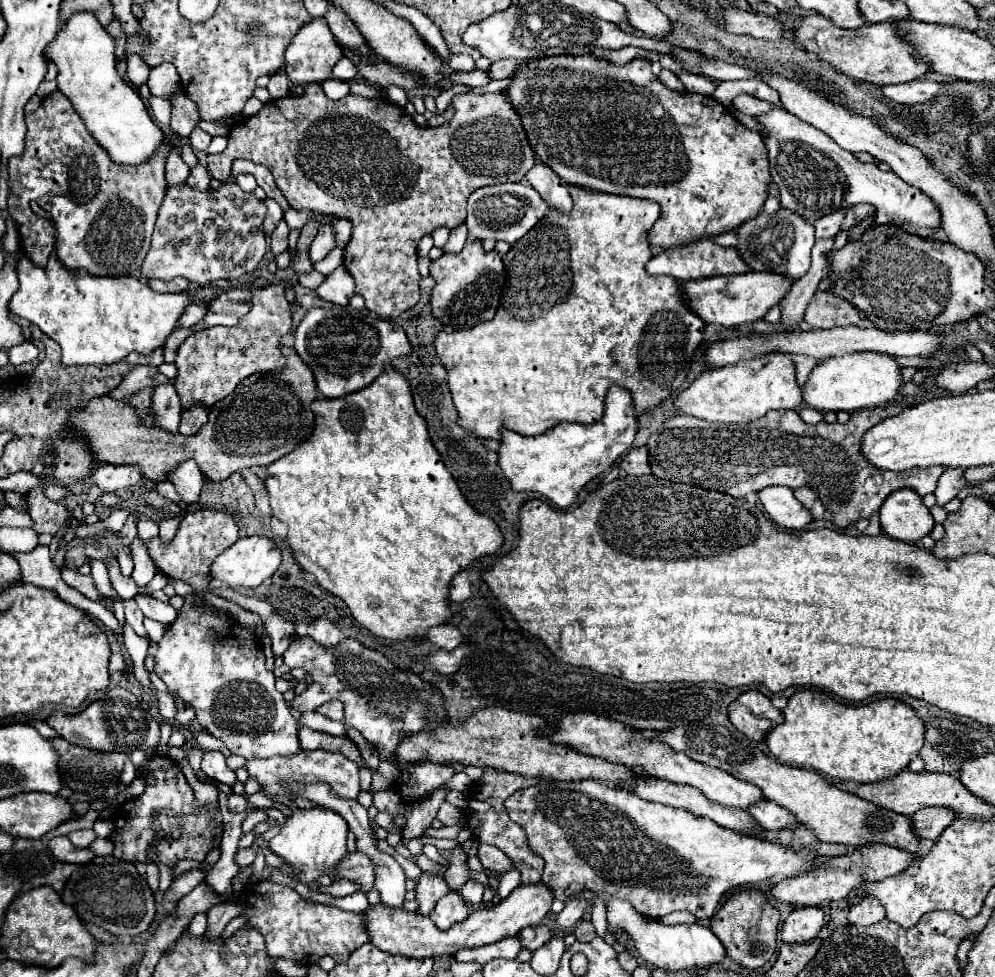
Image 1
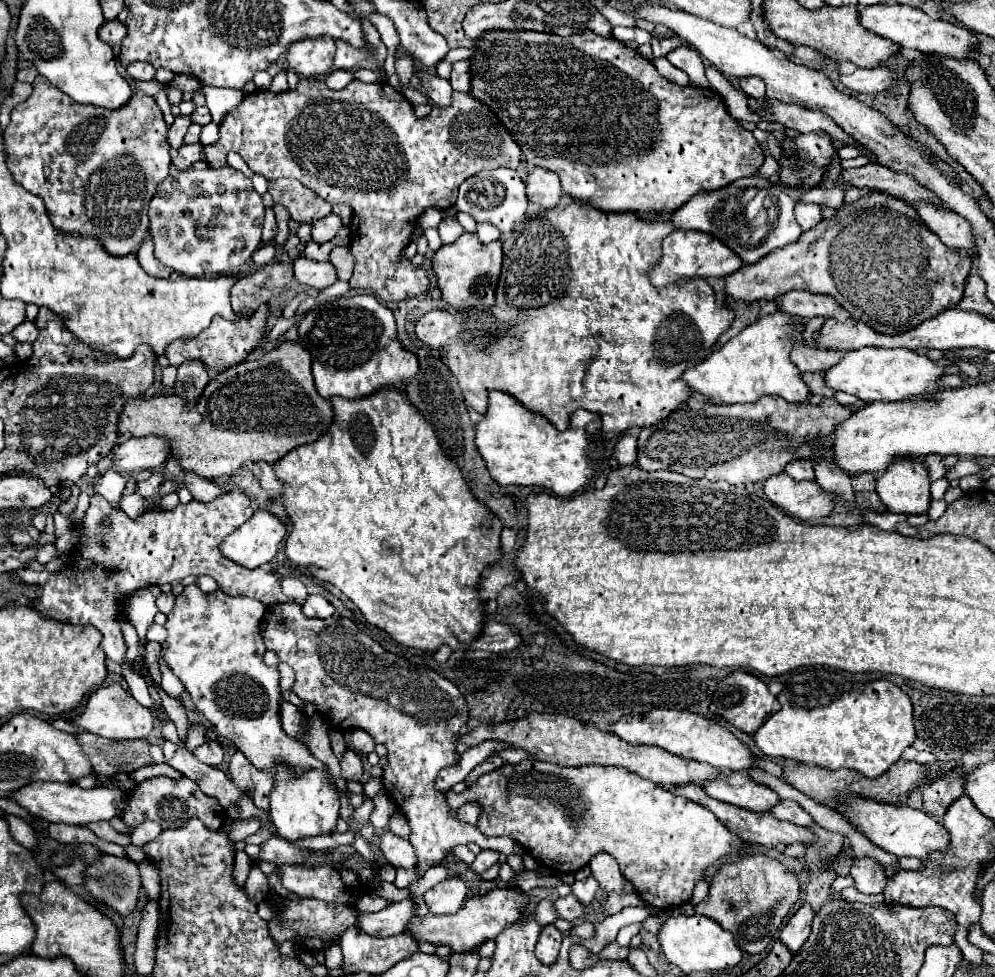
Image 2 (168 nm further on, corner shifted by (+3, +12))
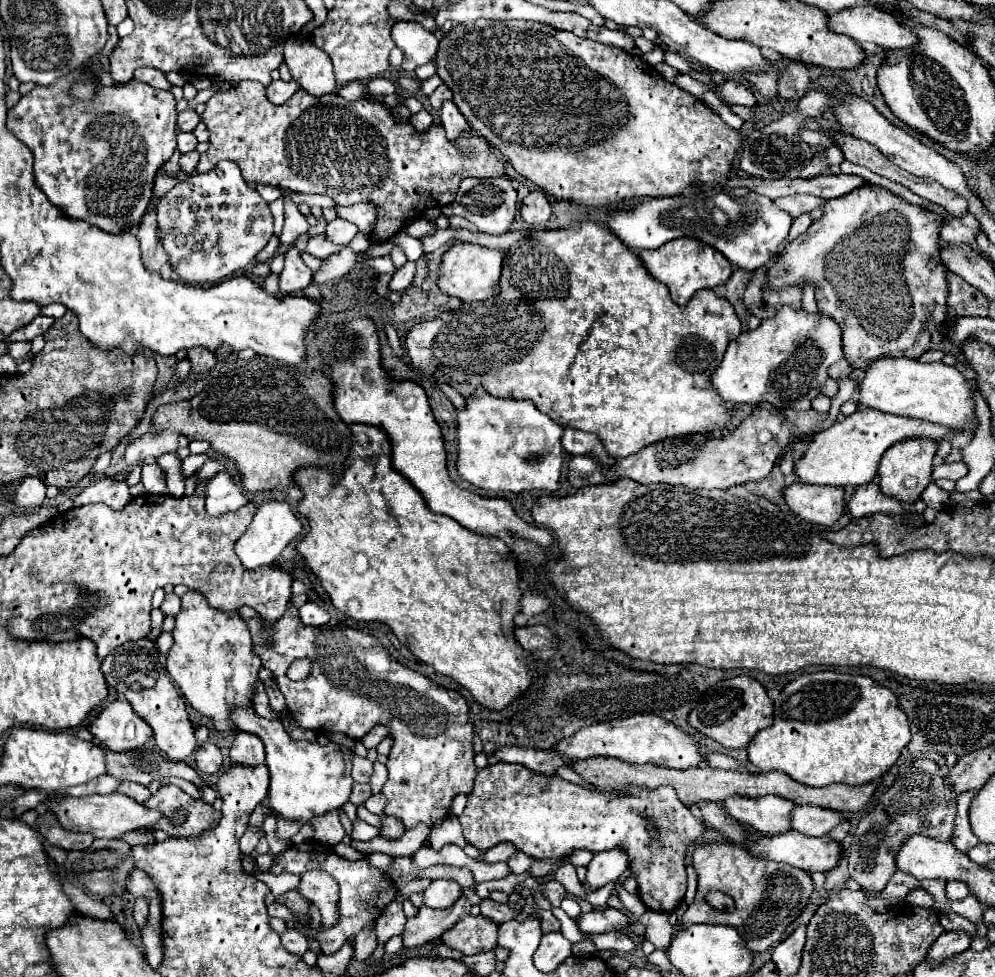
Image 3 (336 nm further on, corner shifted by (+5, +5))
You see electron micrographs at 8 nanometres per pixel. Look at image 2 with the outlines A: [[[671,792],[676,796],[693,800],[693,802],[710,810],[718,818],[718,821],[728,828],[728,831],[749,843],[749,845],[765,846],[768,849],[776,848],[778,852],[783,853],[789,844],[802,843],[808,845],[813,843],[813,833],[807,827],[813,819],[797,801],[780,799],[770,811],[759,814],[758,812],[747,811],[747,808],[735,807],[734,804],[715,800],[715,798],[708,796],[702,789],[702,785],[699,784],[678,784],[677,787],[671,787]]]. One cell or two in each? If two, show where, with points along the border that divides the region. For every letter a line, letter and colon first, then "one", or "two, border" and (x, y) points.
A: two, border (769, 813), (778, 819), (787, 820), (796, 825), (806, 827)

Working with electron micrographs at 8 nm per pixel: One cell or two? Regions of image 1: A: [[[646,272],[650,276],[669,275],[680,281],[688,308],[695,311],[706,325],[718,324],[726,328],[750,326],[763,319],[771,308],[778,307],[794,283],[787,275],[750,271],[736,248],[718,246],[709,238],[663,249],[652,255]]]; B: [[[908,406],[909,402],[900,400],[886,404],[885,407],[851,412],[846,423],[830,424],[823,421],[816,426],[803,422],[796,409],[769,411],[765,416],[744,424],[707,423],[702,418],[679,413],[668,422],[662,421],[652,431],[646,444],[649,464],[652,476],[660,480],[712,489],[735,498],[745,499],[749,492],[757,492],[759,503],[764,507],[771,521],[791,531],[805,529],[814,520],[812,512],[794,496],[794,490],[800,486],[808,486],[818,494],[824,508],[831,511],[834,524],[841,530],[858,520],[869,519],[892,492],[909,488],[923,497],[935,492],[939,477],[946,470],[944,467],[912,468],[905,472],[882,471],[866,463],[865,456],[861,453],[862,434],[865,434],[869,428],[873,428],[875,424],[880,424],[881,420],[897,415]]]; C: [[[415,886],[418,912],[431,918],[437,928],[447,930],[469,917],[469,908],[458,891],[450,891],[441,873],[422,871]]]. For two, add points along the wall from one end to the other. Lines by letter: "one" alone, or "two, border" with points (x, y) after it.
A: two, border (749, 271), (744, 271), (740, 274), (702, 277), (695, 281), (682, 283)
B: two, border (793, 490), (790, 487), (778, 484), (768, 485), (758, 493)
C: two, border (449, 890), (432, 907), (428, 914), (429, 916)

